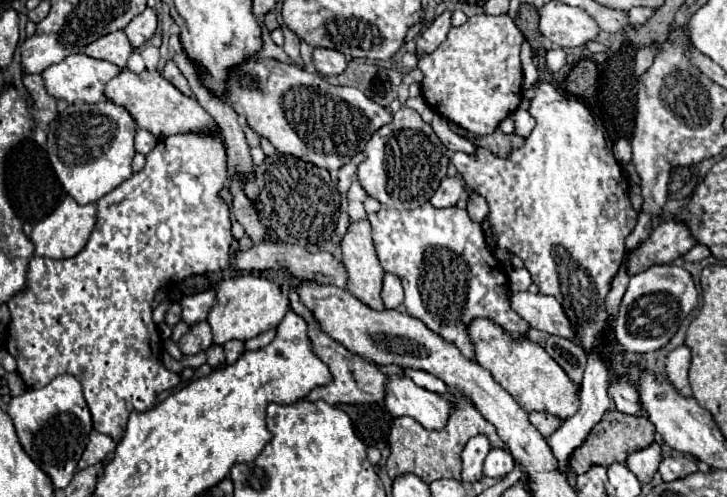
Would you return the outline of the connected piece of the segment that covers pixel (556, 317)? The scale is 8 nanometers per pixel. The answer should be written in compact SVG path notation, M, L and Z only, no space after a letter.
M510 291L510 305L512 309L526 319L526 323L532 329L538 331L546 331L550 335L558 335L558 337L566 337L566 339L574 339L574 329L572 323L566 319L560 303L550 297L550 295L540 295L540 293L518 293L518 291Z

